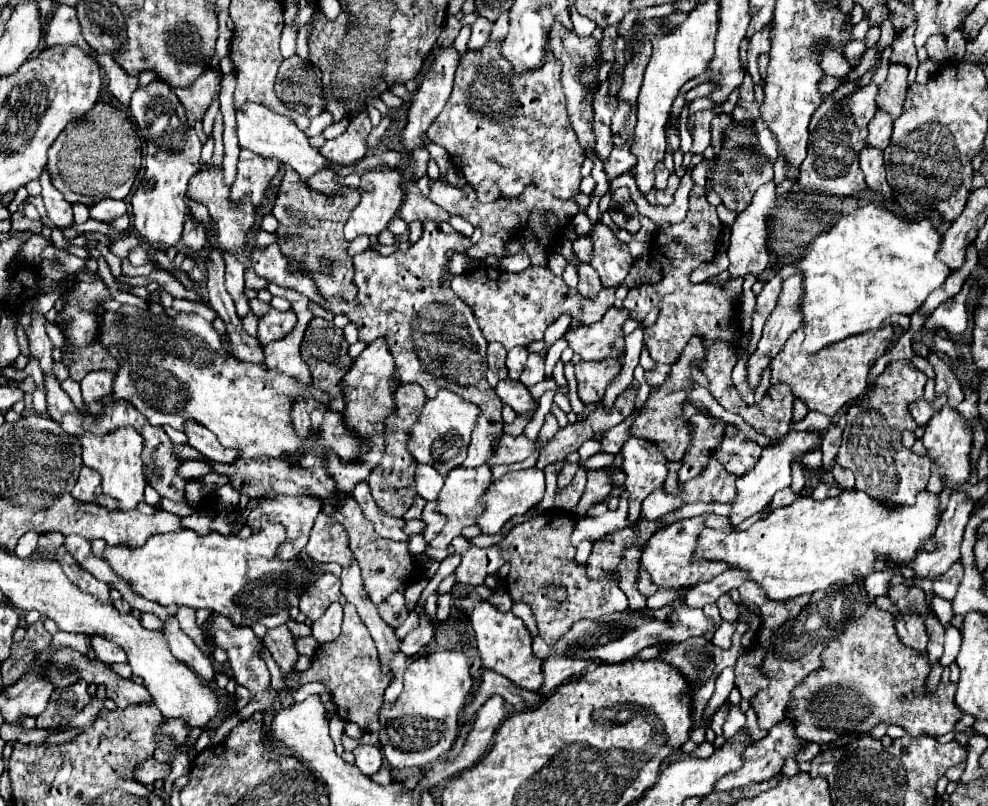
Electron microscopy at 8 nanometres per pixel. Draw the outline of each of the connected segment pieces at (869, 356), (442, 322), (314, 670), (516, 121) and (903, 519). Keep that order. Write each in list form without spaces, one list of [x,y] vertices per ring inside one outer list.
[[[885,325],[879,331],[866,331],[849,337],[849,341],[839,341],[837,345],[829,345],[829,349],[821,349],[817,357],[801,355],[801,329],[789,337],[785,347],[771,361],[771,385],[787,383],[791,387],[793,397],[805,401],[809,411],[819,411],[833,417],[841,407],[849,401],[859,399],[869,385],[869,369],[875,361],[889,349],[893,327]]]
[[[425,221],[423,225],[423,237],[411,245],[407,251],[397,251],[393,255],[383,257],[377,251],[363,251],[359,255],[355,255],[355,287],[357,287],[357,297],[355,301],[345,301],[341,297],[329,297],[325,299],[315,281],[309,277],[307,271],[301,269],[299,263],[291,263],[283,253],[279,245],[269,245],[269,247],[255,247],[253,253],[249,253],[249,263],[253,265],[255,273],[259,277],[265,277],[267,281],[283,287],[283,289],[291,289],[297,291],[305,297],[309,297],[309,301],[323,305],[325,309],[333,311],[335,315],[345,315],[351,323],[357,325],[359,329],[359,341],[363,341],[365,345],[377,341],[377,339],[385,339],[387,347],[395,359],[395,369],[397,373],[393,373],[393,377],[401,383],[419,383],[425,391],[427,397],[435,397],[439,389],[449,389],[457,395],[461,395],[465,401],[477,405],[481,409],[475,429],[471,433],[471,443],[469,443],[469,455],[465,459],[465,467],[479,467],[485,465],[487,459],[493,455],[493,441],[503,433],[503,419],[501,419],[501,401],[497,401],[491,385],[485,379],[487,373],[487,341],[481,335],[479,323],[471,311],[469,305],[465,305],[449,287],[441,287],[439,279],[443,277],[445,265],[447,265],[447,257],[445,251],[453,249],[453,251],[465,251],[471,245],[469,237],[459,235],[457,231],[451,229],[449,223],[445,221]]]
[[[345,603],[341,635],[335,641],[317,647],[311,667],[307,671],[297,675],[283,675],[283,683],[287,689],[299,689],[301,685],[313,681],[325,685],[327,693],[331,695],[331,701],[335,703],[337,715],[343,721],[357,723],[363,731],[377,733],[381,729],[377,711],[383,703],[385,689],[393,681],[393,675],[381,671],[381,663],[377,659],[377,647],[369,637],[369,631],[365,629],[363,621],[357,617],[357,611],[349,603]]]
[[[487,43],[479,51],[465,53],[455,73],[451,97],[437,121],[429,127],[427,137],[431,143],[449,151],[453,165],[461,169],[463,163],[463,175],[481,203],[491,203],[497,197],[515,197],[529,183],[553,193],[557,199],[573,199],[579,193],[579,183],[583,179],[579,171],[585,153],[581,145],[577,145],[577,137],[565,113],[565,95],[557,77],[557,61],[553,61],[553,53],[547,49],[545,65],[541,69],[515,75],[513,69],[509,69],[509,61],[501,57],[499,45],[501,43]]]
[[[843,491],[839,497],[815,501],[797,497],[791,505],[775,509],[767,519],[753,523],[739,533],[723,533],[703,529],[693,551],[695,561],[723,561],[731,569],[741,569],[757,583],[767,599],[785,601],[829,585],[853,583],[853,571],[869,575],[877,561],[877,553],[885,557],[885,565],[913,561],[921,541],[935,533],[939,523],[939,497],[921,491],[913,507],[885,509],[877,501],[869,501],[863,491]]]

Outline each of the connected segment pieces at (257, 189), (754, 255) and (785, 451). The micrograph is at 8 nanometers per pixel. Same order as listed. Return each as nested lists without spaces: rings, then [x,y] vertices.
[[[241,151],[237,179],[231,185],[231,203],[239,205],[241,201],[249,199],[255,205],[255,209],[259,209],[263,205],[265,191],[269,189],[277,173],[279,173],[277,161],[265,161],[255,153]]]
[[[765,183],[761,187],[759,193],[755,193],[751,205],[735,219],[733,227],[731,227],[731,239],[729,239],[729,279],[737,279],[737,277],[747,277],[747,275],[761,275],[763,269],[769,263],[769,255],[767,255],[767,219],[771,213],[771,207],[775,207],[775,185],[773,183]]]
[[[791,431],[791,433],[787,433],[785,437],[779,439],[779,445],[767,447],[767,449],[761,453],[757,465],[755,465],[745,477],[741,477],[741,479],[735,481],[737,495],[735,495],[735,499],[731,501],[731,513],[727,515],[729,523],[733,523],[733,525],[737,527],[743,519],[747,519],[747,517],[759,513],[761,509],[765,509],[777,491],[781,491],[781,489],[785,489],[785,487],[791,485],[791,475],[789,475],[789,473],[791,473],[791,463],[793,463],[793,459],[805,455],[805,453],[811,451],[811,449],[815,449],[815,447],[819,445],[819,441],[821,441],[821,435],[819,435],[817,431],[815,431],[815,433],[809,433],[809,431],[795,433],[795,431]]]

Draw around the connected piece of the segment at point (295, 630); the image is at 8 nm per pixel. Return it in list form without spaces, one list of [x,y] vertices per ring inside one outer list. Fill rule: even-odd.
[[[289,619],[286,625],[294,638],[307,637],[312,634],[311,627],[307,623],[299,623],[293,619]]]

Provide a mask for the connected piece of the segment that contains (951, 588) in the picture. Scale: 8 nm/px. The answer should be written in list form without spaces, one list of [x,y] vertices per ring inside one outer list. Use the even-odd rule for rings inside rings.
[[[957,561],[945,575],[939,575],[933,581],[933,591],[937,597],[943,597],[947,601],[951,601],[957,593],[957,581],[961,579],[961,563]]]

